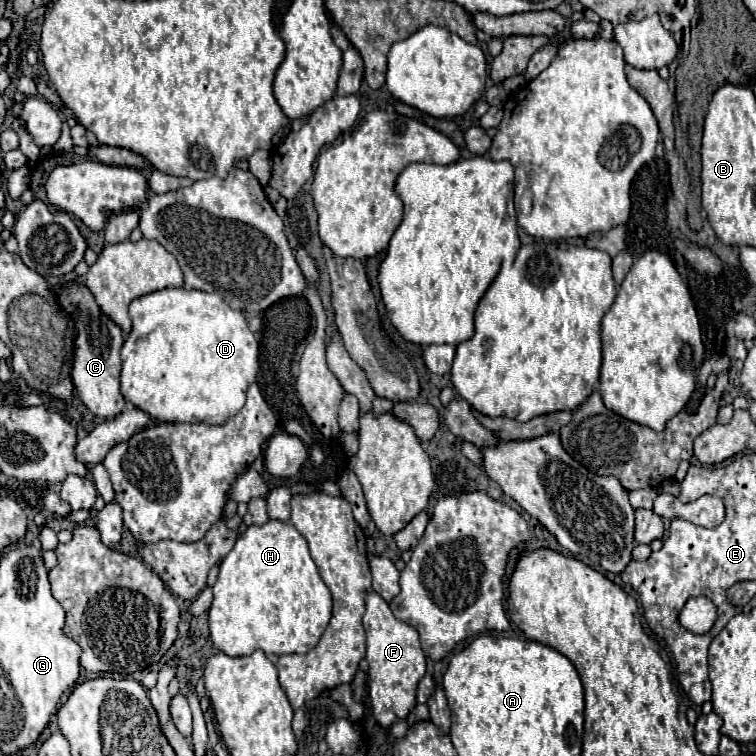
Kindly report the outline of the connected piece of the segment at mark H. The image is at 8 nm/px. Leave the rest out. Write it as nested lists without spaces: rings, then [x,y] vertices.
[[[271,519],[271,521],[267,521],[265,525],[249,525],[247,531],[237,539],[237,543],[235,543],[235,547],[229,551],[229,555],[223,559],[223,563],[221,563],[221,567],[219,567],[217,583],[213,585],[213,605],[211,605],[211,609],[209,609],[209,631],[211,631],[213,645],[215,645],[219,651],[223,651],[223,653],[227,653],[227,655],[231,655],[231,657],[251,655],[255,649],[263,649],[265,653],[275,653],[275,655],[285,655],[285,653],[299,653],[299,655],[301,655],[301,653],[311,651],[311,649],[319,643],[319,639],[321,639],[321,635],[323,635],[323,631],[327,629],[329,619],[331,619],[331,605],[333,605],[331,591],[329,591],[329,587],[323,583],[323,579],[321,579],[321,575],[319,575],[319,571],[317,571],[317,567],[315,567],[315,563],[313,563],[313,559],[311,559],[311,555],[309,555],[309,545],[307,545],[305,537],[303,537],[291,523],[287,523],[287,521],[273,521],[273,519]]]

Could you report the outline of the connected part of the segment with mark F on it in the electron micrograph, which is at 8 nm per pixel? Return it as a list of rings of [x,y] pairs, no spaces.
[[[369,591],[365,597],[365,615],[363,627],[367,633],[367,661],[369,661],[369,697],[373,707],[373,717],[385,729],[395,721],[405,719],[415,707],[417,683],[425,675],[425,657],[419,643],[419,633],[395,619],[389,609],[389,603],[375,591]]]

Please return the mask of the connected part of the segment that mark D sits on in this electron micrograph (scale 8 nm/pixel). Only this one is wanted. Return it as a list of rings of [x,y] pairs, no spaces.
[[[167,287],[161,291],[153,291],[147,295],[141,295],[137,299],[131,301],[129,305],[129,315],[133,321],[133,329],[127,335],[123,347],[121,347],[121,361],[123,361],[123,369],[121,369],[121,393],[125,397],[125,401],[133,403],[137,409],[145,411],[147,415],[151,415],[157,421],[163,423],[205,423],[205,425],[225,425],[231,417],[235,417],[241,407],[245,405],[245,395],[247,389],[251,387],[251,383],[255,383],[257,377],[257,357],[259,357],[259,343],[253,337],[253,333],[247,327],[247,319],[241,311],[231,309],[223,297],[219,297],[219,293],[205,293],[205,291],[189,291],[189,289],[177,289],[177,287]]]

